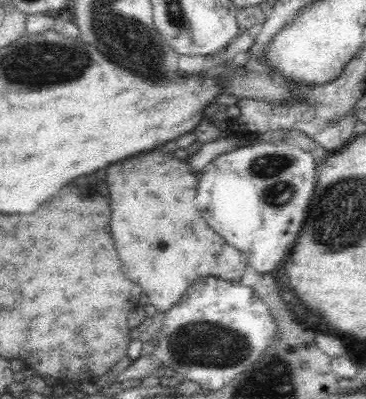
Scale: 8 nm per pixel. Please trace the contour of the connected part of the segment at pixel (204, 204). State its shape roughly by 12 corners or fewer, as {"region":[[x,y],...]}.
{"region":[[248,140],[202,169],[195,205],[257,273],[286,259],[317,165]]}

